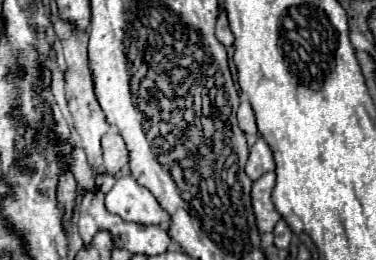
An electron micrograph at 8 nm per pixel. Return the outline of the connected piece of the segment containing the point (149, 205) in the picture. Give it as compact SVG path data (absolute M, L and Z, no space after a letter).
M134 177L116 179L114 187L106 195L106 209L124 221L158 227L168 225L166 211L146 187L136 183Z

